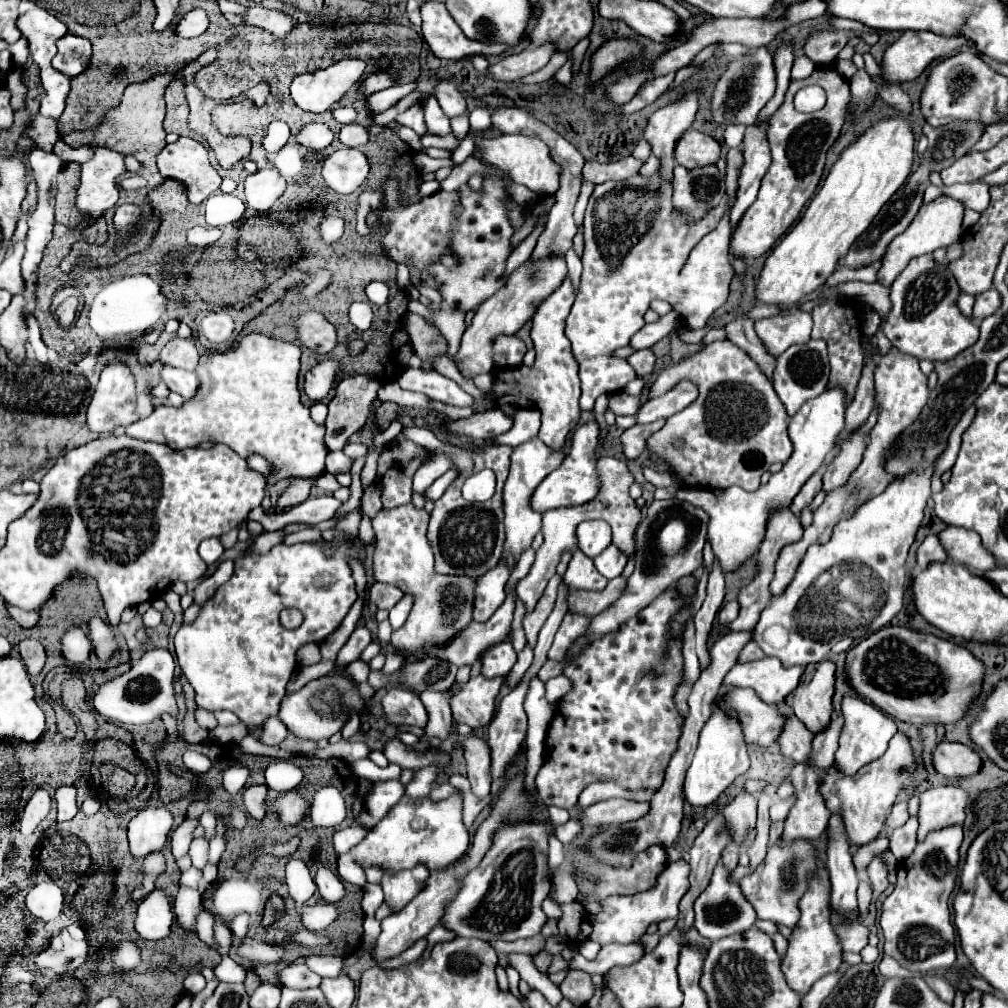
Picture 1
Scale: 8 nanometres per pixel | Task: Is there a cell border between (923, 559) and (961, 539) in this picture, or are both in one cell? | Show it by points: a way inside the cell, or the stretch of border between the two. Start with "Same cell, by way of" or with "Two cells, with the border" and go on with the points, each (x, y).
Two cells, with the border (938, 533), (939, 539), (941, 539), (941, 543), (945, 545), (946, 550), (948, 551), (949, 561)

